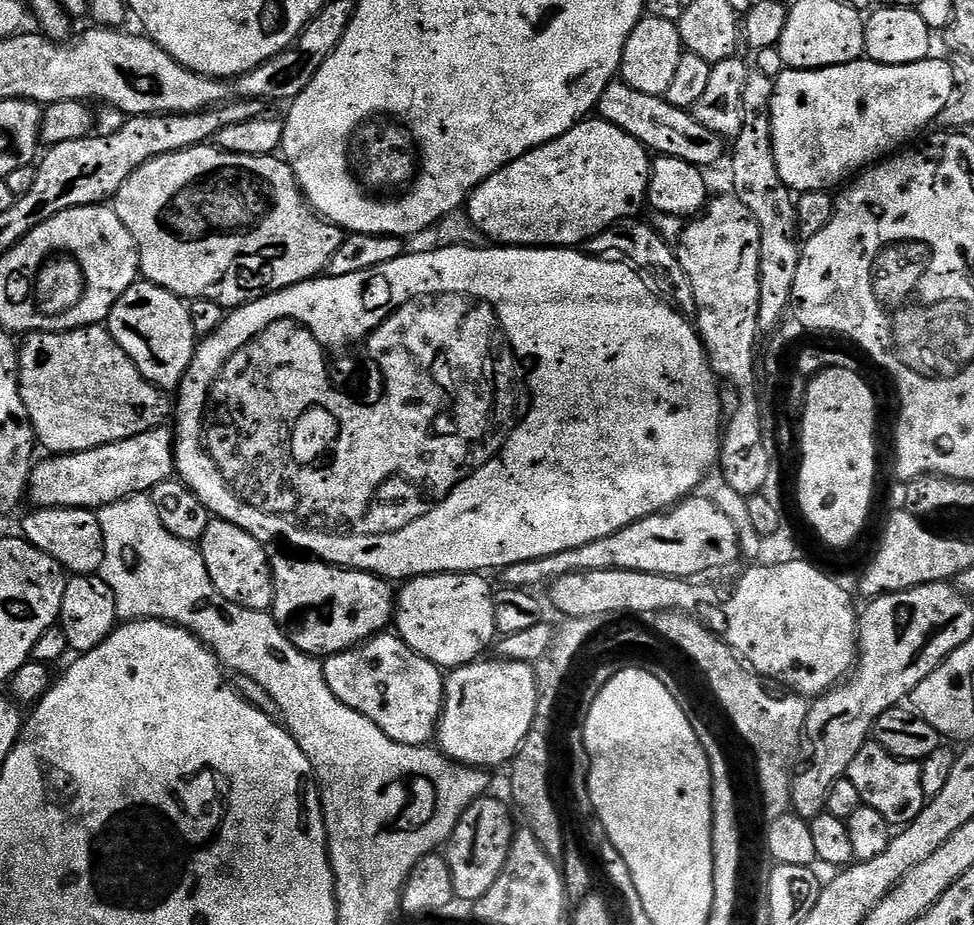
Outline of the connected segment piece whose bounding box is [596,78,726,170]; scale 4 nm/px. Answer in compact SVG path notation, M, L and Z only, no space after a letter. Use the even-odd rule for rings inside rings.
M623 79L613 80L606 88L596 104L596 112L599 119L610 122L618 126L618 130L630 134L630 138L643 144L649 153L682 158L682 162L695 164L701 170L714 167L723 156L725 159L725 137L714 134L714 130L706 130L706 126L702 126L702 122L698 122L698 118L694 118L691 111L670 106L664 96L642 94L642 90L634 90L634 86L625 84Z

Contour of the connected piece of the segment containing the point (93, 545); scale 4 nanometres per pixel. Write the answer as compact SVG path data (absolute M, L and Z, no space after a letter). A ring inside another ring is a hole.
M36 508L25 518L22 536L38 550L50 554L50 558L58 561L61 568L78 576L91 576L99 573L104 561L104 539L99 515L86 508Z

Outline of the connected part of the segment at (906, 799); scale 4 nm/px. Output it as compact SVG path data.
M869 742L858 750L854 762L850 762L846 777L858 789L860 803L870 810L878 810L882 818L893 826L907 826L924 809L926 797L922 790L920 764L915 760L899 760L881 744Z

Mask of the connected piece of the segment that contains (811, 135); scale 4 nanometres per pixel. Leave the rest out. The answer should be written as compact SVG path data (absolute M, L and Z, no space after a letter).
M929 58L911 65L881 64L860 67L839 64L829 68L785 68L783 74L775 77L772 99L774 154L778 162L778 174L782 174L782 182L786 182L793 193L839 189L861 170L903 149L911 136L918 135L927 124L940 120L942 110L946 110L952 100L952 93L956 91L954 70L947 59L944 61Z

